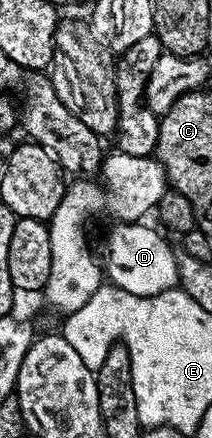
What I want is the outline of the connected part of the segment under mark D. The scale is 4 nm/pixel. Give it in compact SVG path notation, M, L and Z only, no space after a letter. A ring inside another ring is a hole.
M119 224L111 234L111 243L107 246L107 266L105 262L105 274L110 285L121 288L133 296L148 298L157 296L166 290L174 290L179 286L179 259L176 251L171 251L171 246L155 230L143 226L147 224Z

